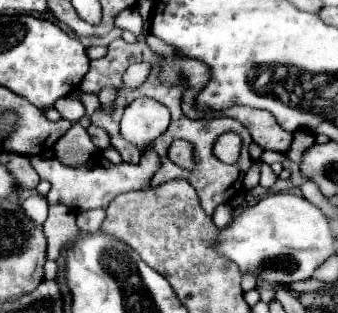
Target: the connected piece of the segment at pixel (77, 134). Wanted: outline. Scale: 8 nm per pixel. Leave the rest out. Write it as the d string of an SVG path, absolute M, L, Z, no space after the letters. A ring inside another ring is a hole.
M76 122L56 142L54 152L56 152L56 158L60 158L60 162L64 162L66 166L80 166L82 162L86 164L88 158L92 158L96 154L96 146L92 144L86 128Z

